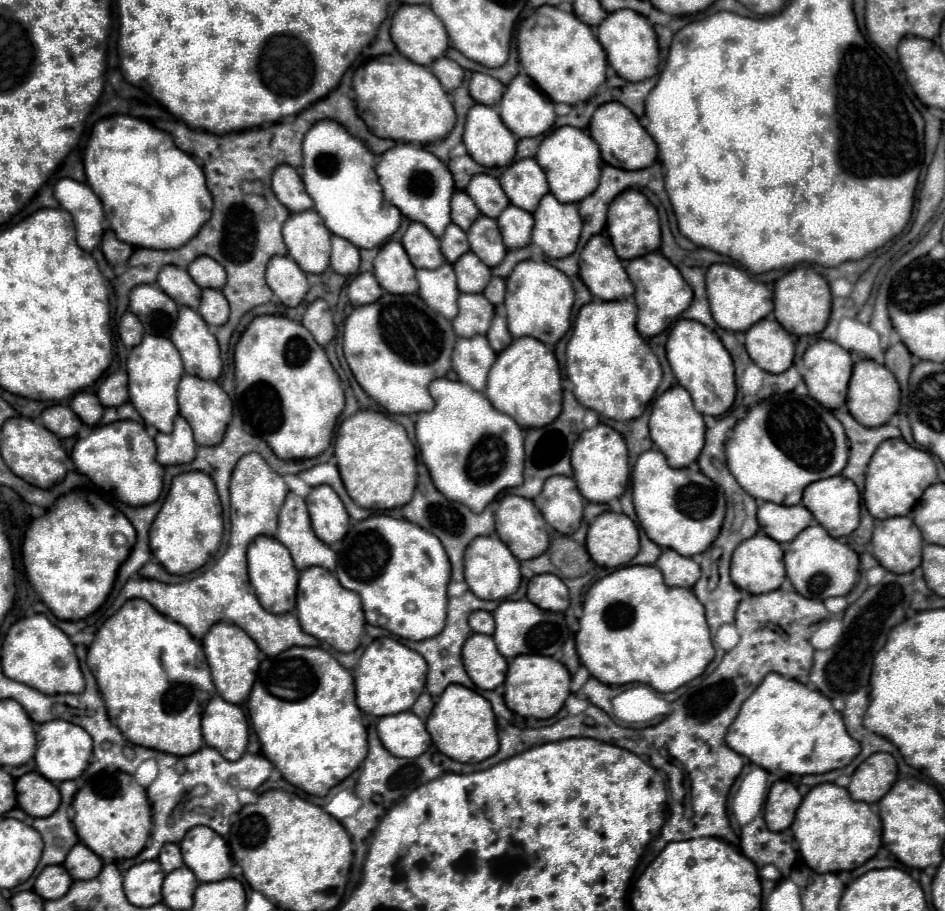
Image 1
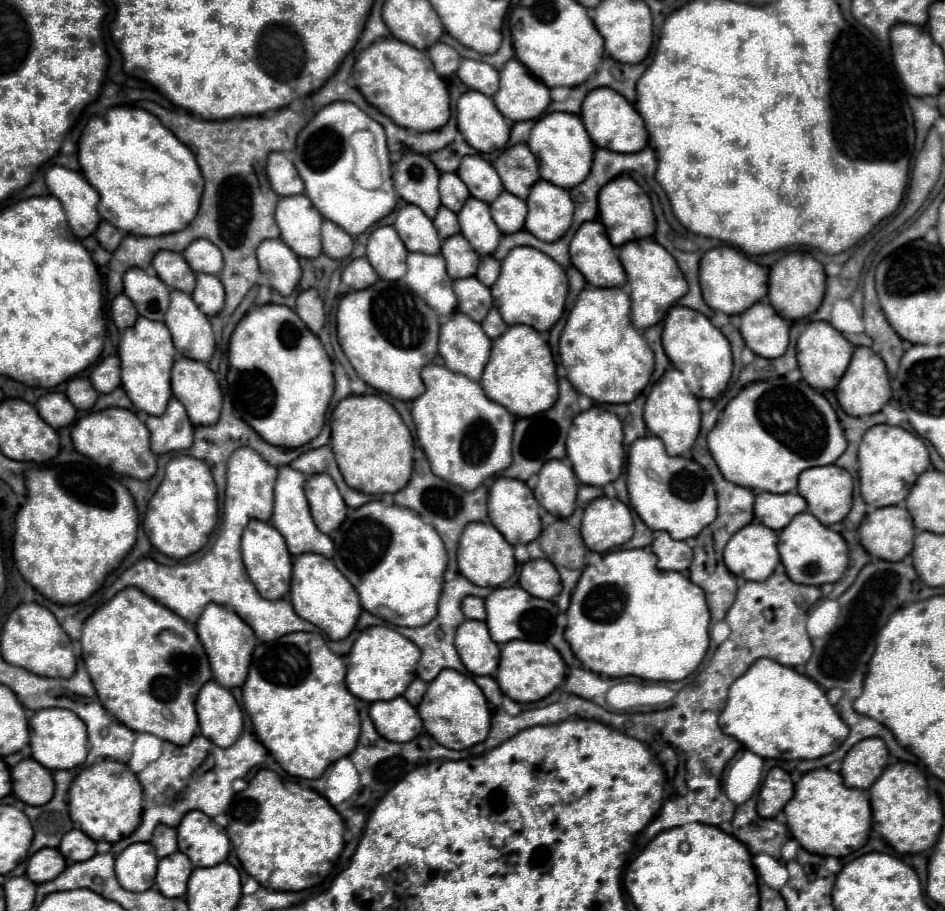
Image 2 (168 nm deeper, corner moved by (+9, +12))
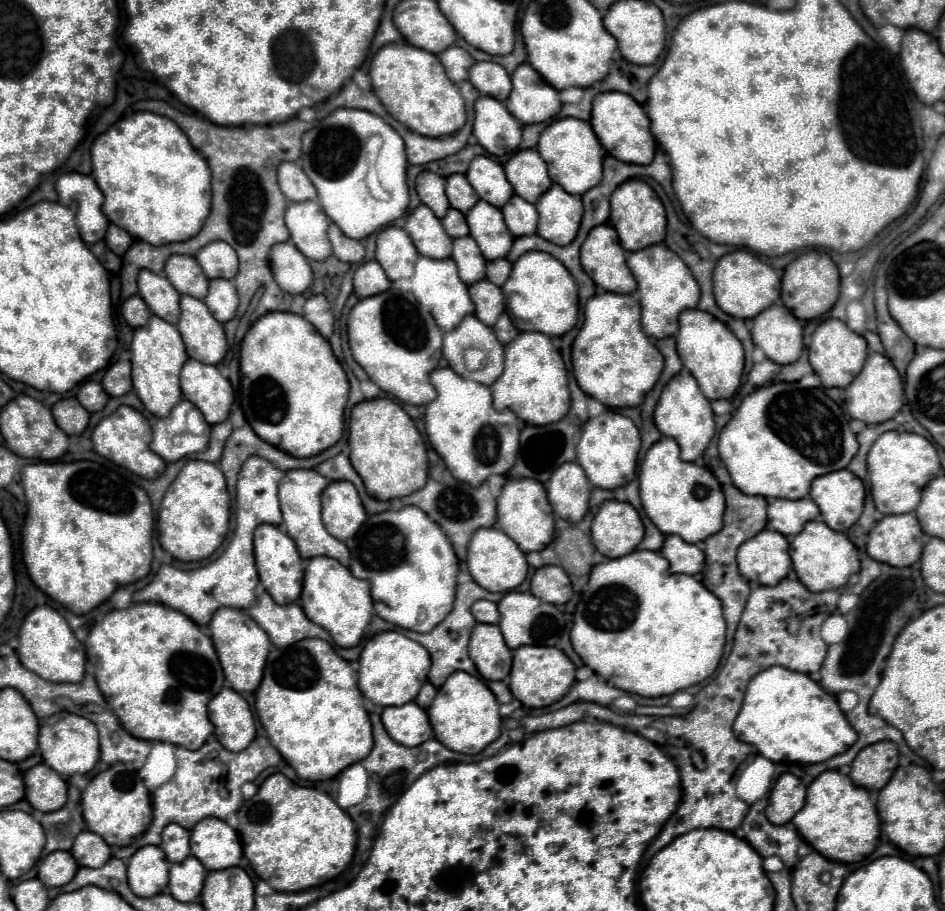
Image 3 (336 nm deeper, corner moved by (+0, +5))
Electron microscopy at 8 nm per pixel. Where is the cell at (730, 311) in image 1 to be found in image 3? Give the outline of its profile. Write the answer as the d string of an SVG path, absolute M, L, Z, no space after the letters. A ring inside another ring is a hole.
M739 248L718 259L714 267L714 297L724 313L738 319L750 319L780 299L780 275L754 253Z

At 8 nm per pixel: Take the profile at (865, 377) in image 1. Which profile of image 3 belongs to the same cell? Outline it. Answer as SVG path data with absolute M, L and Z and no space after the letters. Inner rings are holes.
M870 353L864 369L856 379L846 387L846 399L844 407L852 419L860 419L864 423L884 423L892 419L904 403L904 385L896 371L896 367L890 363L890 359L882 353Z

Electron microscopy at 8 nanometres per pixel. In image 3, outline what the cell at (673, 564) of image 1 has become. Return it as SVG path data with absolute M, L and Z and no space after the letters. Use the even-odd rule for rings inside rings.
M668 535L662 545L662 555L670 561L672 573L696 575L704 569L704 551L692 543L686 543L678 535Z

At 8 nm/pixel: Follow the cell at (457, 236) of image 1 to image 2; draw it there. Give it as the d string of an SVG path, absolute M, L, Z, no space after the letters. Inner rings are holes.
M439 208L437 216L433 218L433 224L435 224L435 230L439 234L441 240L447 240L455 234L459 234L459 222L457 222L457 214L451 212L449 208Z

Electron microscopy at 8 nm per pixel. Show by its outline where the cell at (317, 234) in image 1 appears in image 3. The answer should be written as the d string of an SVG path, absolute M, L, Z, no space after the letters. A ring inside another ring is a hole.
M318 201L290 203L286 209L290 241L312 261L324 261L332 255L332 247L326 235L328 225L330 219Z

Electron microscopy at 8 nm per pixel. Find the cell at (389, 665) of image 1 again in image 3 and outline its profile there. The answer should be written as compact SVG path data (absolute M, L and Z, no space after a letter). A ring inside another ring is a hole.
M384 631L374 635L362 649L358 660L358 687L376 705L404 705L416 699L420 687L424 685L428 671L430 671L431 658L428 651L408 639L398 631Z

